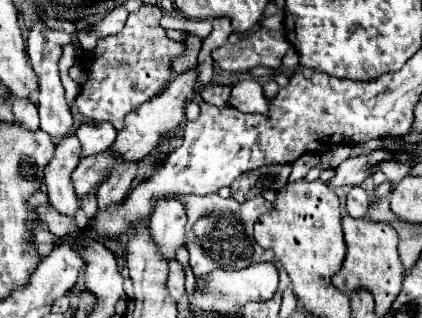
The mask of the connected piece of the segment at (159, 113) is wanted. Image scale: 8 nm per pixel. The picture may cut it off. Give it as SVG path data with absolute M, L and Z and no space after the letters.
M198 67L184 71L180 75L176 75L170 85L154 99L146 101L144 105L140 105L138 109L134 109L126 121L124 127L118 131L118 137L114 141L114 145L110 145L110 151L124 159L124 161L140 161L146 155L150 155L150 151L156 147L156 141L162 137L162 133L166 133L166 129L172 129L176 125L184 125L186 123L186 105L190 101L200 101L200 97L194 91L194 83L198 79Z

